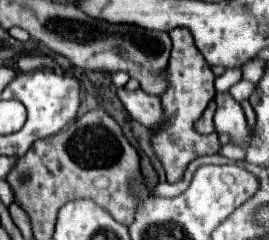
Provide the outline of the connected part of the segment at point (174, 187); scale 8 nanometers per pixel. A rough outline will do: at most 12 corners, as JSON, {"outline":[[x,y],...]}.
{"outline":[[206,155],[188,165],[176,183],[158,183],[154,195],[172,197],[188,187],[194,171],[204,163],[220,163],[220,155]]}

